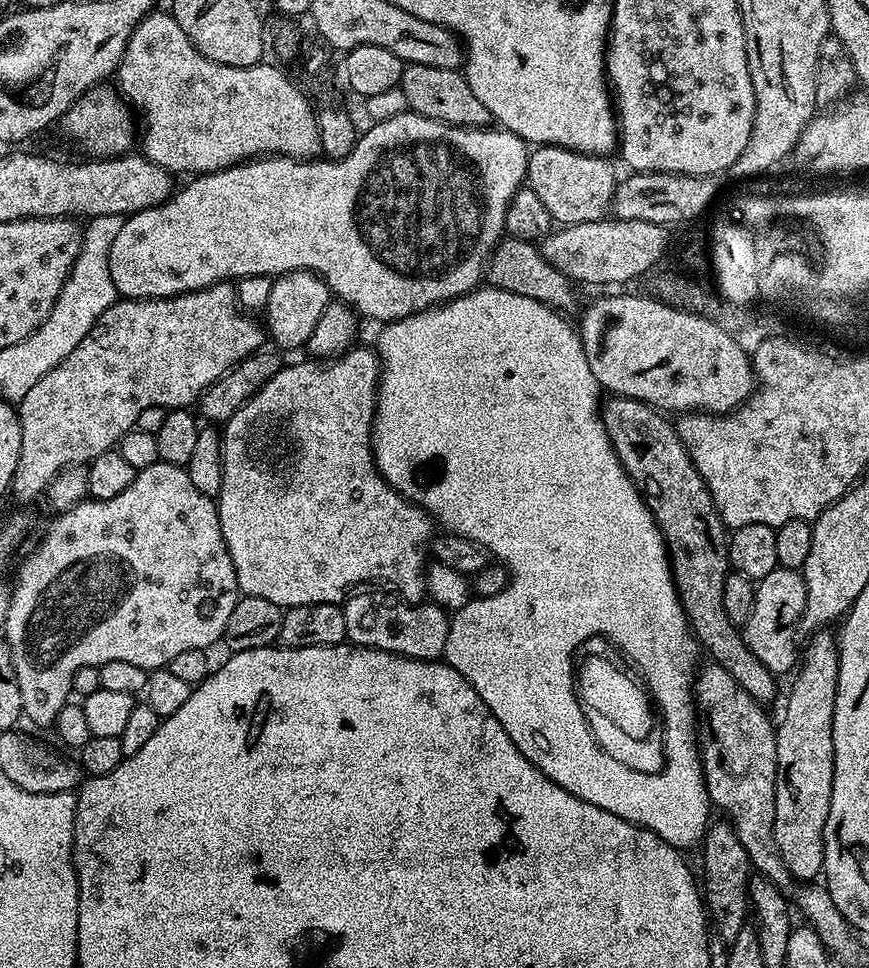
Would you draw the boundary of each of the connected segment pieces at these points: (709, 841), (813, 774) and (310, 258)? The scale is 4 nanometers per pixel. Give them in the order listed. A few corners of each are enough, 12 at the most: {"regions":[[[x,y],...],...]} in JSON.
{"regions":[[[731,823],[704,833],[702,899],[731,942],[750,920],[754,869]],[[807,637],[777,740],[774,842],[824,866],[840,649]],[[411,110],[132,213],[129,300],[315,272],[391,322],[481,287],[529,145]]]}

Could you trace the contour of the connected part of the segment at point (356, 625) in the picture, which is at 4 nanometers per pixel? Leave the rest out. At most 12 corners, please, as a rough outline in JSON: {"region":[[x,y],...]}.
{"region":[[360,590],[343,609],[353,644],[443,657],[438,604]]}

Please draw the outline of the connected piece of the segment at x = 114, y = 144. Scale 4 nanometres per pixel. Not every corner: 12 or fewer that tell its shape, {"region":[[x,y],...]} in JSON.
{"region":[[111,83],[82,93],[58,121],[92,158],[131,153],[138,124]]}

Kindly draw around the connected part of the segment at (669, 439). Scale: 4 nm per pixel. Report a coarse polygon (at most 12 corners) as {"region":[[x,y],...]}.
{"region":[[613,395],[606,434],[664,535],[699,647],[764,706],[722,606],[729,533],[673,421]]}

